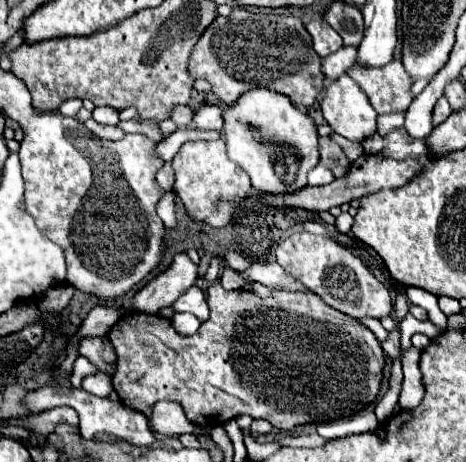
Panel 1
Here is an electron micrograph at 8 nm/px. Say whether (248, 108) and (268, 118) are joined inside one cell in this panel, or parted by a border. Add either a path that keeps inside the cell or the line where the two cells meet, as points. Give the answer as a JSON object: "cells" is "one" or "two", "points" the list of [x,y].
{"cells":"one","points":[[257,119]]}

